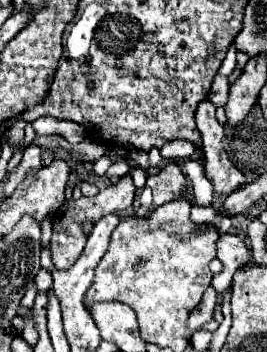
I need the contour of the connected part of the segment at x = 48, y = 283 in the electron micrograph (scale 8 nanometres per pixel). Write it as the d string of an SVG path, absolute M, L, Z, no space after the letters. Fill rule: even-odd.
M40 269L34 277L36 285L38 285L38 291L48 291L52 287L52 273L48 273L46 269Z

